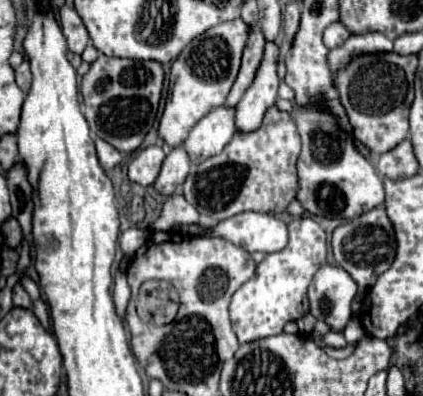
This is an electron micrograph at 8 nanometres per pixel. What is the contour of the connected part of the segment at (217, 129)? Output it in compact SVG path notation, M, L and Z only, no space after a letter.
M214 107L208 111L190 131L184 147L194 163L202 163L208 157L218 155L224 145L232 139L234 127L234 111L236 107Z

